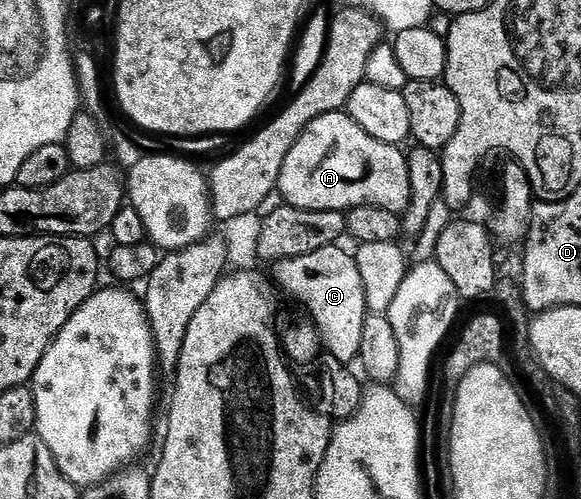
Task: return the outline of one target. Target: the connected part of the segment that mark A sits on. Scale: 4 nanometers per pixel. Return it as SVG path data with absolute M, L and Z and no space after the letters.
M348 111L328 112L315 122L291 146L287 162L277 179L277 186L286 205L301 208L303 211L339 211L347 213L357 207L382 208L396 214L404 213L411 202L411 178L407 170L407 156L396 144L379 142L367 134L349 116Z

